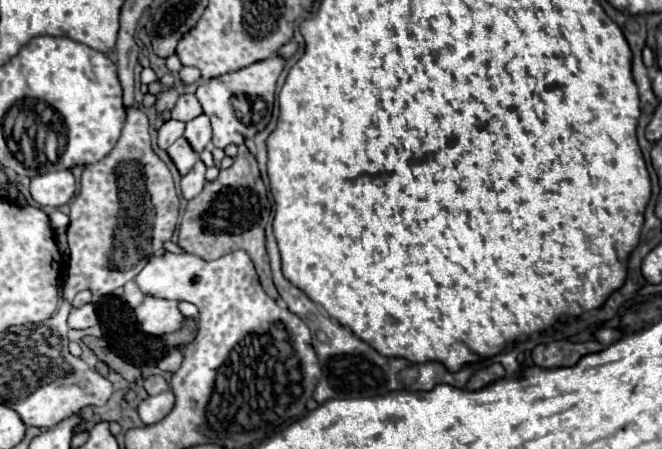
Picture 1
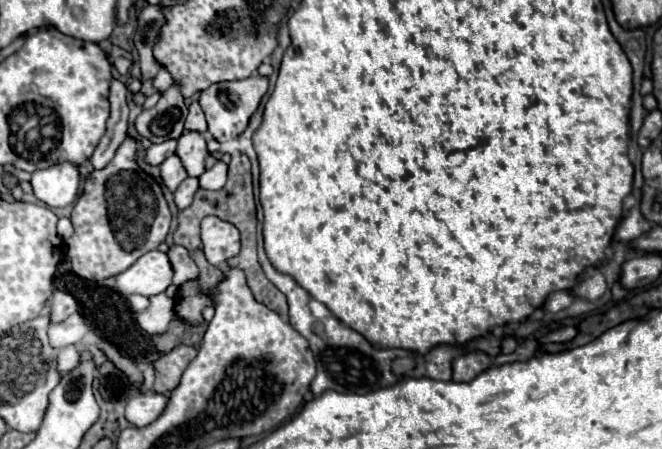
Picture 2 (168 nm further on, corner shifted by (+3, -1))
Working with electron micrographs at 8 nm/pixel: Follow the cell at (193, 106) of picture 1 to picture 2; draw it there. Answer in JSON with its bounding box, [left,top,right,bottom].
[186,102,206,132]

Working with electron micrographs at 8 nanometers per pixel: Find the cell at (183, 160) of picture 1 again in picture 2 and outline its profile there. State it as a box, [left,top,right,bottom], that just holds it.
[160,154,188,192]

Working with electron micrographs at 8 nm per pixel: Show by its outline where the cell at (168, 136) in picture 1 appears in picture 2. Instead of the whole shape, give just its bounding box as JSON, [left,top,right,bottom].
[146,142,176,166]

